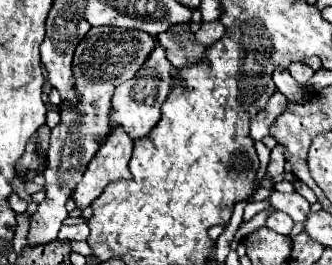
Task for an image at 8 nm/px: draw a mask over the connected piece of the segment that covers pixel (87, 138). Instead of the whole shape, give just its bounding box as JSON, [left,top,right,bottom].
[26,25,156,247]

